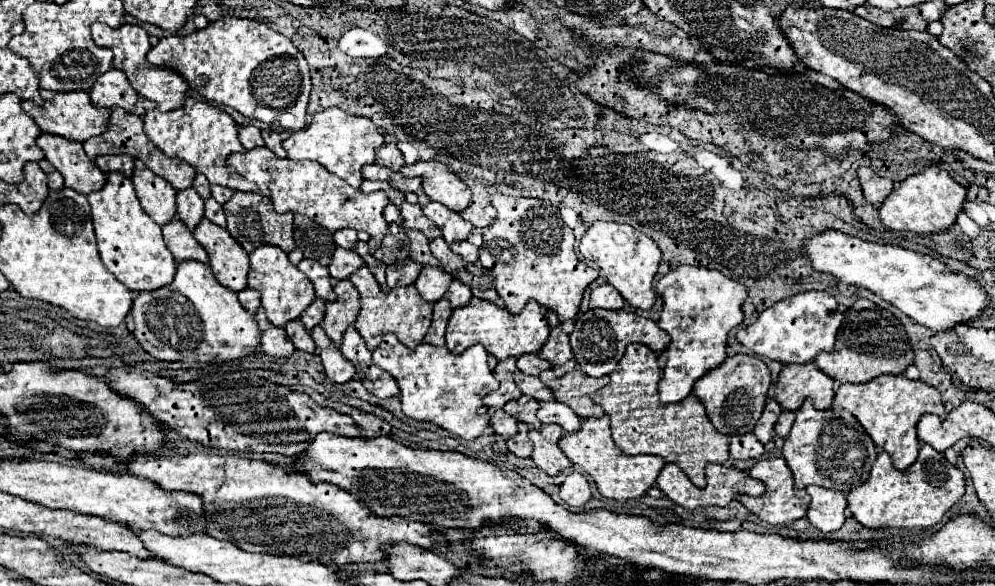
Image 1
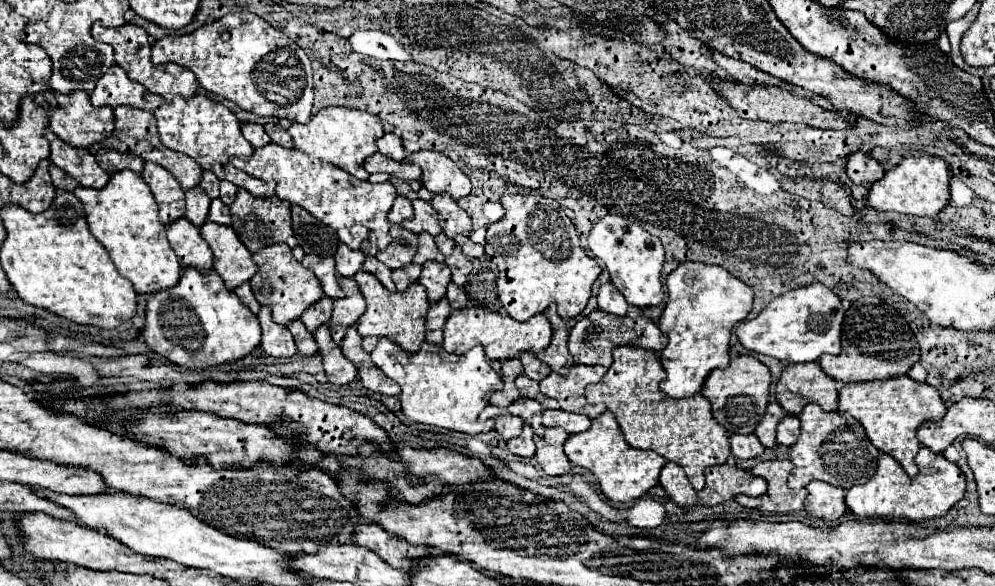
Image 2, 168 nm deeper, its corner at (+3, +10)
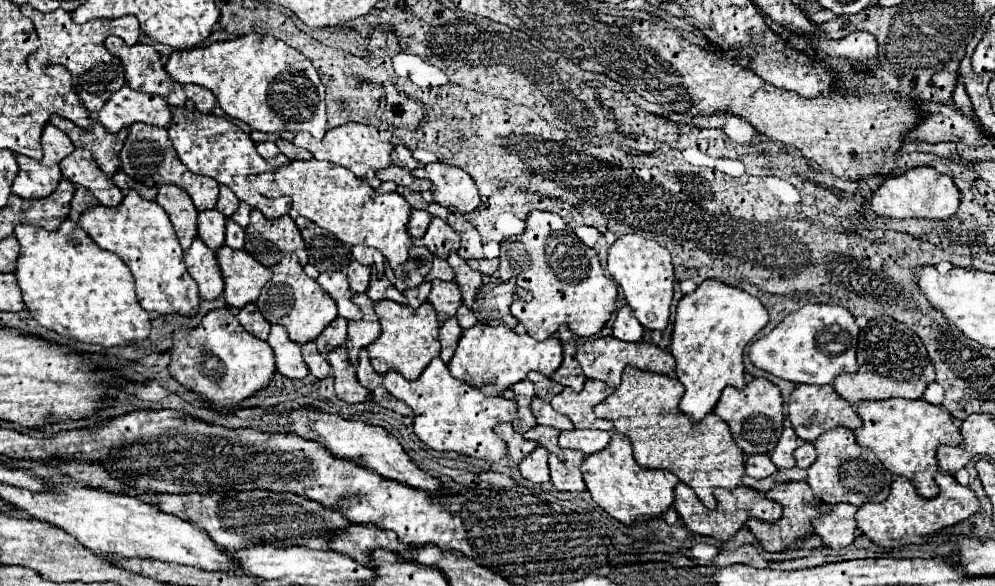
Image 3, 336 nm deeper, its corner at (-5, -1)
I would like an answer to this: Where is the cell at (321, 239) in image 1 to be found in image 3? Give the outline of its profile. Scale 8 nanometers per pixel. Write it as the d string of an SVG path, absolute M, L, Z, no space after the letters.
M295 217L295 223L303 235L309 263L317 267L319 273L323 271L343 271L351 261L351 251L345 243L341 243L329 231L317 227L313 221L305 217Z

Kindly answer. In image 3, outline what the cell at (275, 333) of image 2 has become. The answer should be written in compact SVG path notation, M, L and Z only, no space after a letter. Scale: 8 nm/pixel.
M271 325L267 343L273 347L277 371L289 379L303 379L309 371L301 357L299 343L293 343L281 325Z

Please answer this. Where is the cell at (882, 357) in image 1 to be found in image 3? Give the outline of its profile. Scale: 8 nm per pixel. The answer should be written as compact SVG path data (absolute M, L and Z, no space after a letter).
M875 317L867 323L859 333L857 341L857 361L859 371L849 375L837 375L833 381L835 391L849 403L857 403L861 399L919 399L925 387L935 379L935 369L927 357L927 349L923 341L903 323L893 317Z

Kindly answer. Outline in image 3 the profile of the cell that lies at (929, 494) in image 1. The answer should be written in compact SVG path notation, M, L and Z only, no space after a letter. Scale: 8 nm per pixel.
M939 471L937 473L937 485L939 495L933 499L921 497L909 479L897 477L891 483L889 497L881 503L865 503L855 513L857 527L877 545L881 547L899 547L905 543L923 543L925 535L931 535L943 527L955 525L959 521L965 521L979 509L979 499L975 497L975 491L969 485L961 485L955 481L953 475Z

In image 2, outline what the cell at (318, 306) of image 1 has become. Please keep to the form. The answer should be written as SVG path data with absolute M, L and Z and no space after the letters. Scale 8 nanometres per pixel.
M323 298L317 304L313 304L311 308L307 308L301 316L301 322L307 326L307 330L313 334L319 326L325 326L331 318L333 312L333 300L331 298Z

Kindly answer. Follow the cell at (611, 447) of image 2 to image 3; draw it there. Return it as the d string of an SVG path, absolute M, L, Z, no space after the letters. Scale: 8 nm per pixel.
M613 431L611 441L601 453L591 453L581 463L583 481L593 497L593 501L603 507L613 519L631 525L633 521L659 517L673 503L673 489L679 479L665 469L645 469L641 467L631 453L631 441L623 433Z

